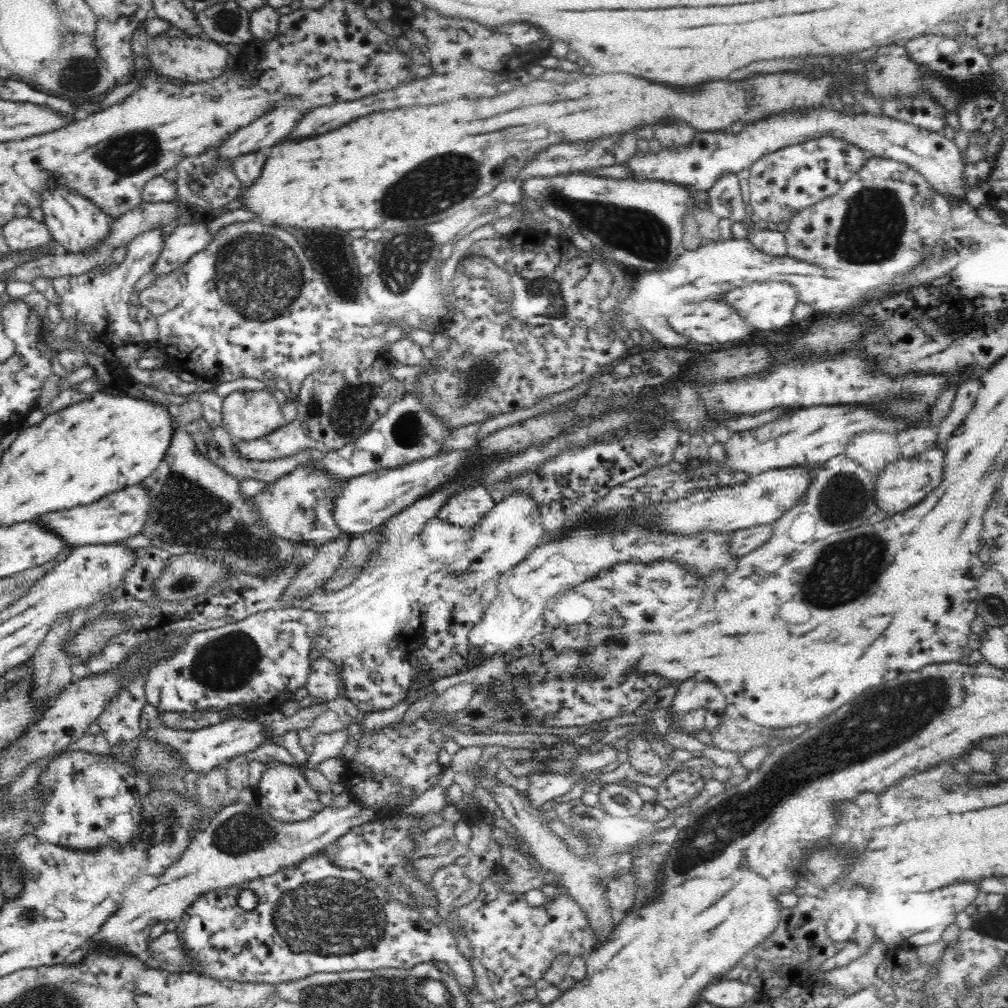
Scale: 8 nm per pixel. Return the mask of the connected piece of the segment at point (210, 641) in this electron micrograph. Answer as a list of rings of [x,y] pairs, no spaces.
[[[318,607],[308,612],[298,610],[296,618],[292,616],[290,620],[288,620],[288,610],[286,614],[282,614],[282,610],[280,614],[276,612],[278,610],[275,608],[268,609],[252,614],[244,618],[244,621],[193,632],[169,657],[160,659],[149,670],[143,686],[147,704],[160,711],[180,713],[223,711],[233,706],[240,706],[264,716],[275,717],[277,711],[281,707],[286,707],[295,692],[306,684],[311,660],[316,656],[314,637],[321,633],[332,633],[341,619],[341,616],[333,611]]]

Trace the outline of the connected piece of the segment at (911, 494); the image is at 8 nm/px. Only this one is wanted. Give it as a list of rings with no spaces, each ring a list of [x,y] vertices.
[[[935,446],[913,457],[901,456],[892,464],[888,464],[880,474],[875,476],[874,498],[879,516],[892,516],[924,500],[924,497],[943,481],[944,460],[943,449]]]

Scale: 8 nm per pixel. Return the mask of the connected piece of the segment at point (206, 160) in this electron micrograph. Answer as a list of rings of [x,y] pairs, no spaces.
[[[222,142],[198,156],[184,156],[176,164],[171,175],[176,183],[178,199],[188,202],[189,205],[192,204],[203,214],[216,215],[223,209],[232,208],[241,193],[241,182],[233,171],[232,160],[226,162],[217,160],[217,148],[221,144]]]

